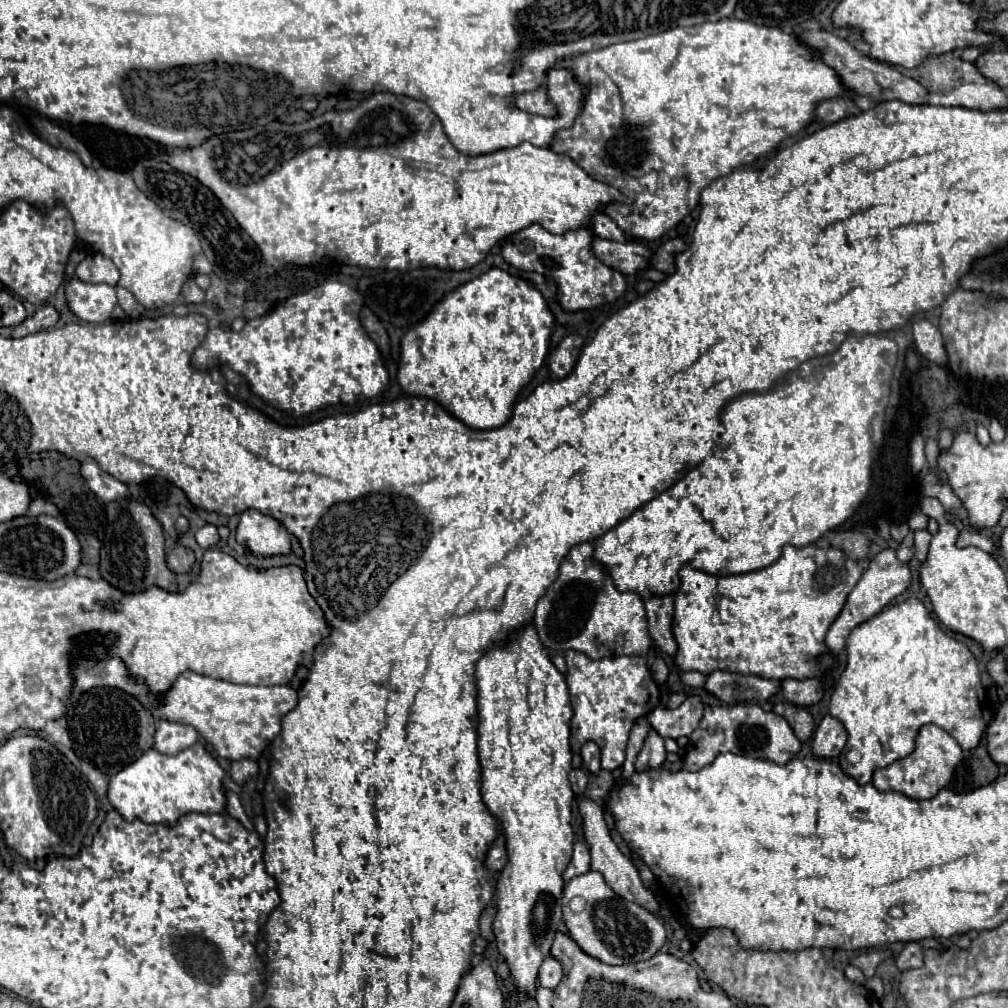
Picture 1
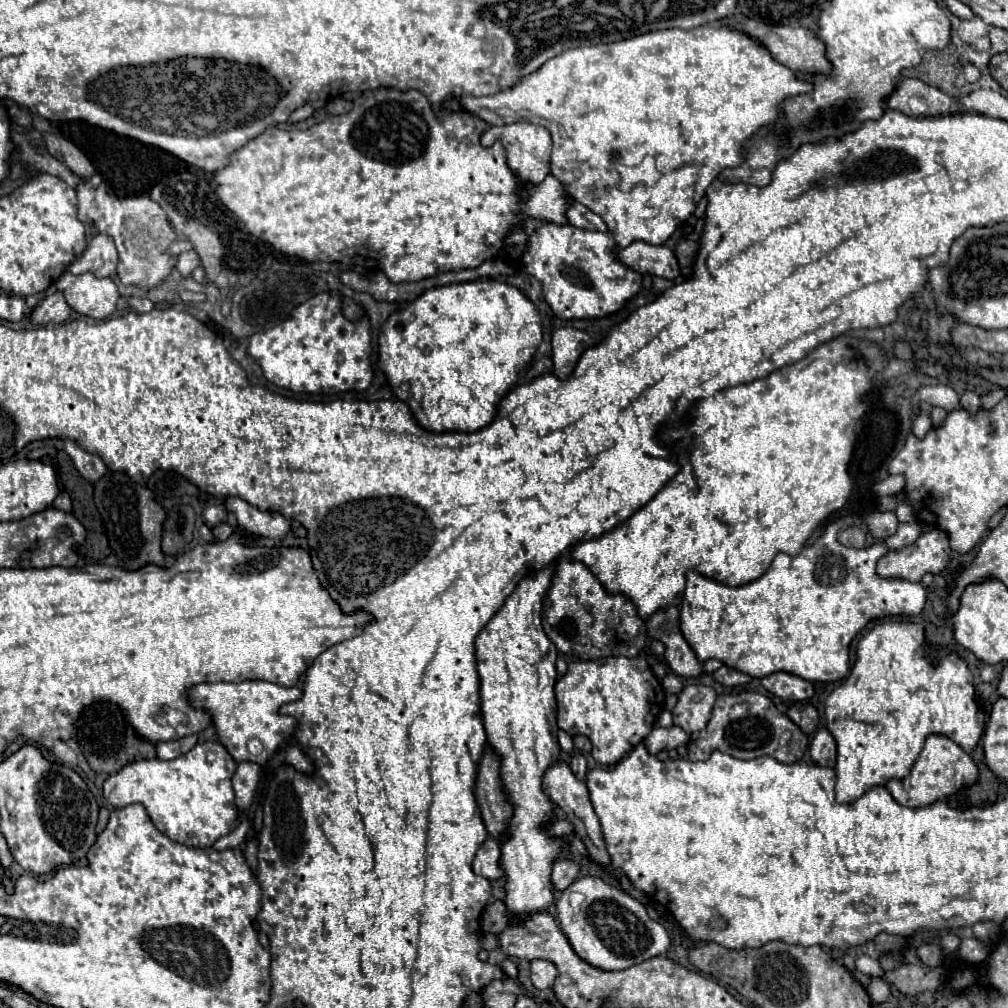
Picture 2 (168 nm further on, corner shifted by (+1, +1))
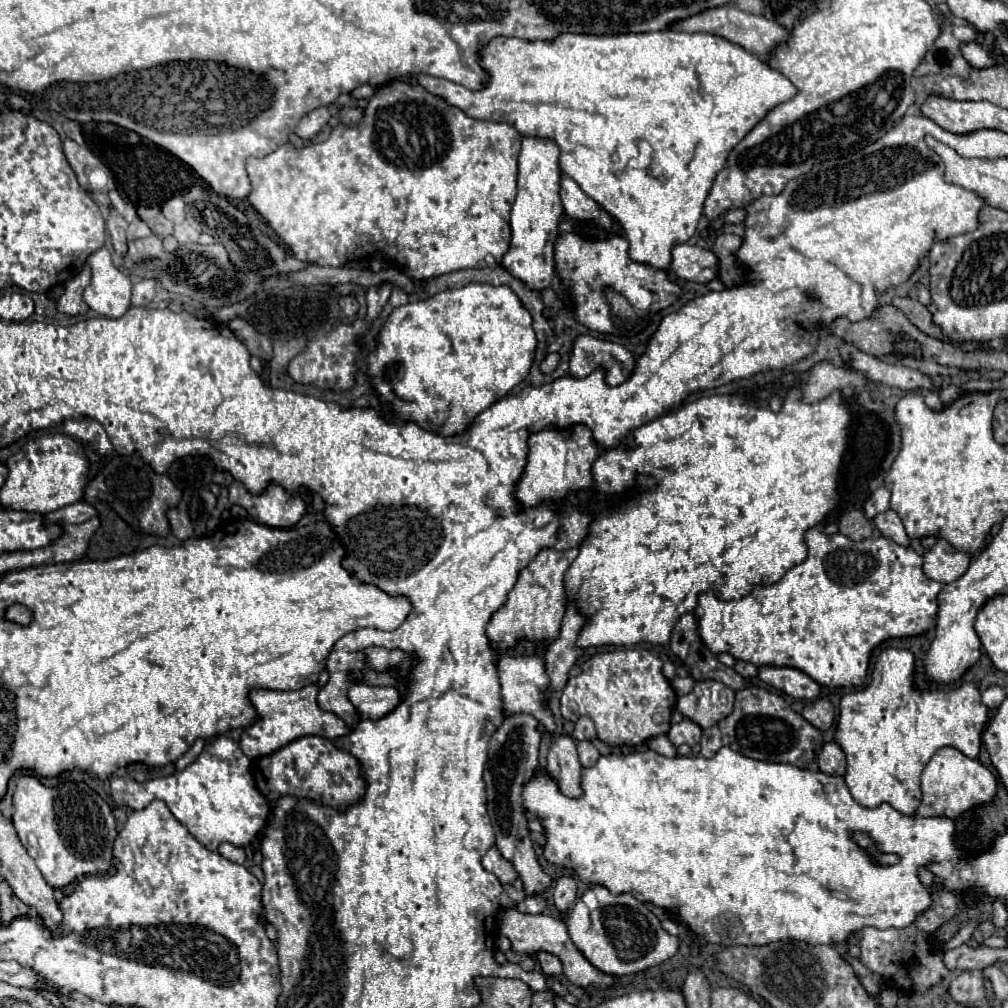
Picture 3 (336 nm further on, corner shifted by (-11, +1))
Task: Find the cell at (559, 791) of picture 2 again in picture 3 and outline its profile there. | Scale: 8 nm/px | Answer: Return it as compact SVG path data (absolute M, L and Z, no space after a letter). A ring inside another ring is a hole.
M566 734L554 736L548 748L548 772L558 780L560 790L566 796L578 798L582 794L580 770L582 764L578 760L576 740Z

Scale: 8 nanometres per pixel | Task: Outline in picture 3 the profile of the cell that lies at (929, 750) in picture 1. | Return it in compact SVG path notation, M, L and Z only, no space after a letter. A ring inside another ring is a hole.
M940 748L922 772L922 802L920 816L948 816L956 818L974 806L988 804L996 796L996 778L978 760L972 760L956 748Z

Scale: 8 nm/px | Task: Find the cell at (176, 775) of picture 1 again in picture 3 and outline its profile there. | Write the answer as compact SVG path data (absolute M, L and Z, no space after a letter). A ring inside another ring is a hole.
M214 736L206 742L204 752L182 772L148 782L136 782L114 776L110 780L112 800L128 810L142 810L152 800L164 800L170 812L186 824L186 828L208 850L216 850L222 842L246 848L266 826L270 816L268 800L258 792L252 780L252 762L240 746L228 736Z

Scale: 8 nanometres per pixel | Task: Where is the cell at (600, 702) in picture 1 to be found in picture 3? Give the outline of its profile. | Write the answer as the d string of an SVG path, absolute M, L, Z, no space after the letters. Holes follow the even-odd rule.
M614 650L594 654L582 664L582 672L572 676L560 696L560 712L566 720L576 722L580 716L592 718L598 738L608 744L642 744L648 738L666 734L670 728L670 714L676 704L676 694L662 674L662 660L648 650Z

